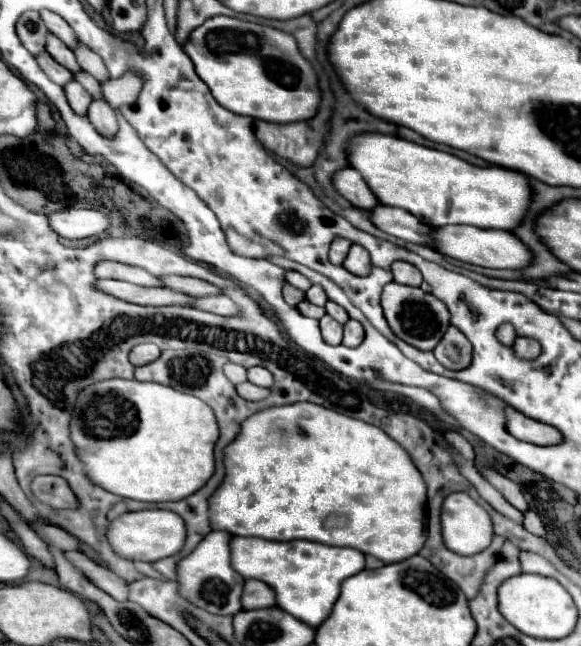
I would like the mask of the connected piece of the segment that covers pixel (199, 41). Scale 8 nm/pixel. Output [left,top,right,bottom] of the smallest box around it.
[183,15,321,125]

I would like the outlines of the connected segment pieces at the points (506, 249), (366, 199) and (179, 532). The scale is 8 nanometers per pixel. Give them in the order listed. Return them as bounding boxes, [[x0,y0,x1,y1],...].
[[433,225,533,269],[333,167,379,209],[107,509,187,563]]

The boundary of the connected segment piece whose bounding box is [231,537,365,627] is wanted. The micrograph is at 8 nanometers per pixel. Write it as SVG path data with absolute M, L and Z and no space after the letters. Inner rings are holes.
M257 537L231 539L233 569L245 579L261 579L277 593L277 607L311 627L319 627L339 599L341 583L365 569L365 555L351 547L329 547L309 541L267 541Z

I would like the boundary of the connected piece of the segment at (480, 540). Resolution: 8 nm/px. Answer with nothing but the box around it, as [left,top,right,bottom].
[441,493,491,555]

